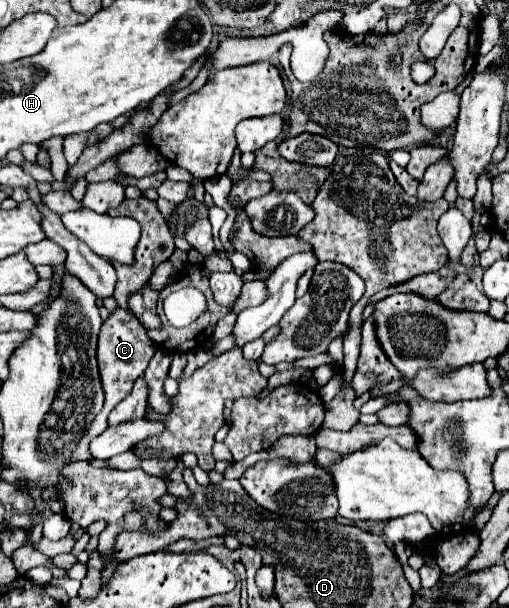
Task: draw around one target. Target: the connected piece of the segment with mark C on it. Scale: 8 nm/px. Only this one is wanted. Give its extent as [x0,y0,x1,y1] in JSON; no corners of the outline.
[81,307,155,443]

